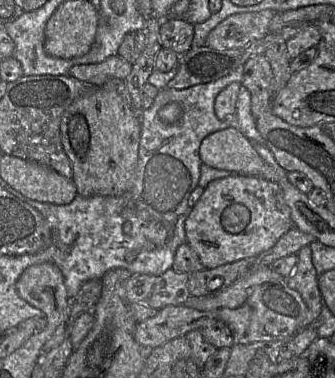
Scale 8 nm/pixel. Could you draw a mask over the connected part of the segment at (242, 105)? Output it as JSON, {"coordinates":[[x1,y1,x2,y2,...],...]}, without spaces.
{"coordinates":[[242,87,239,93,235,113,220,122,225,122,225,129,237,129,252,143,264,144,264,139,257,130,255,119,252,116,251,94,245,87]]}

